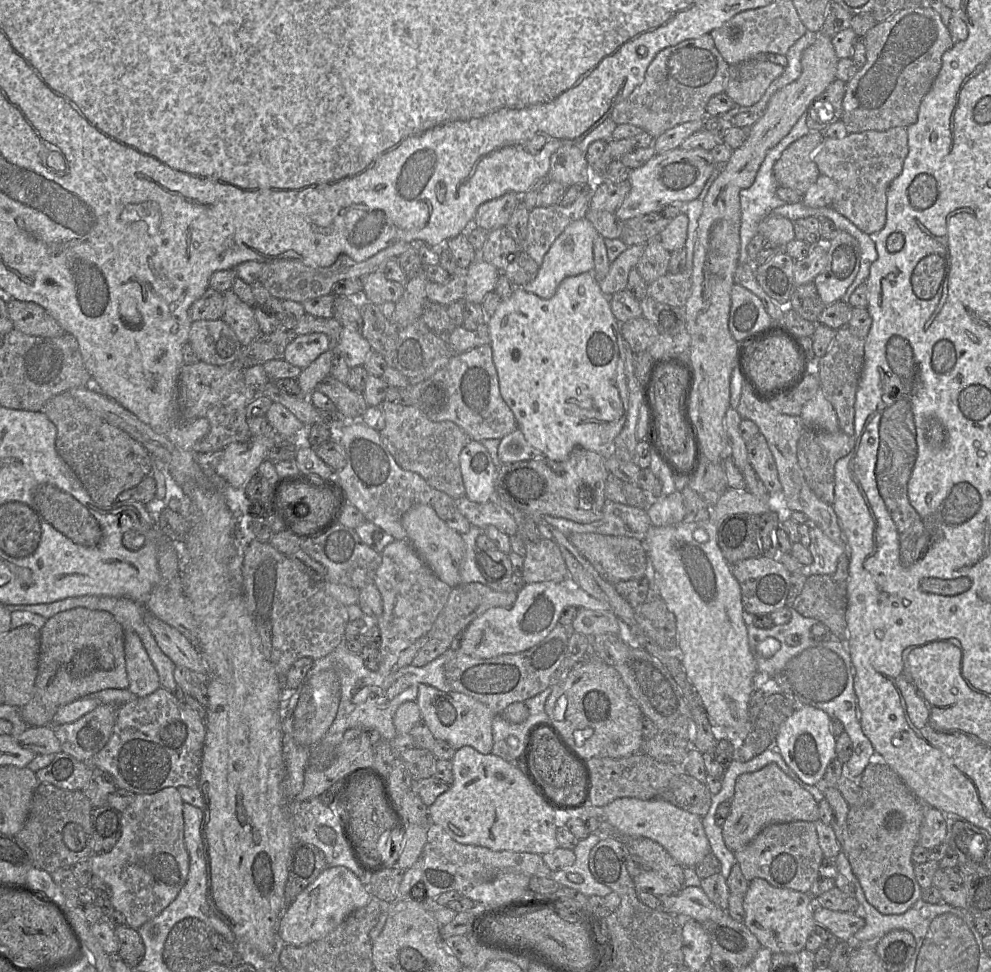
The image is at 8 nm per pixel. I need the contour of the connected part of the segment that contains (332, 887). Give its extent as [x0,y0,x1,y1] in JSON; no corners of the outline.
[277,866,371,945]

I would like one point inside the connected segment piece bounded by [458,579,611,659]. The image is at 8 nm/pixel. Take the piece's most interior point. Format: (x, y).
(499, 631)

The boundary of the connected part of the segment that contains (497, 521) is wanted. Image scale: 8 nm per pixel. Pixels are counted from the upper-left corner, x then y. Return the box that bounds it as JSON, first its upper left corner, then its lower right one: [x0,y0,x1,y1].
[456,496,517,536]

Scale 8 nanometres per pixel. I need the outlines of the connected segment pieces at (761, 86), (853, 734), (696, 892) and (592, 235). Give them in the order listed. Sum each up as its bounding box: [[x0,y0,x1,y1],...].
[[725,59,785,106],[743,608,876,779],[660,887,727,923],[523,218,599,299]]

